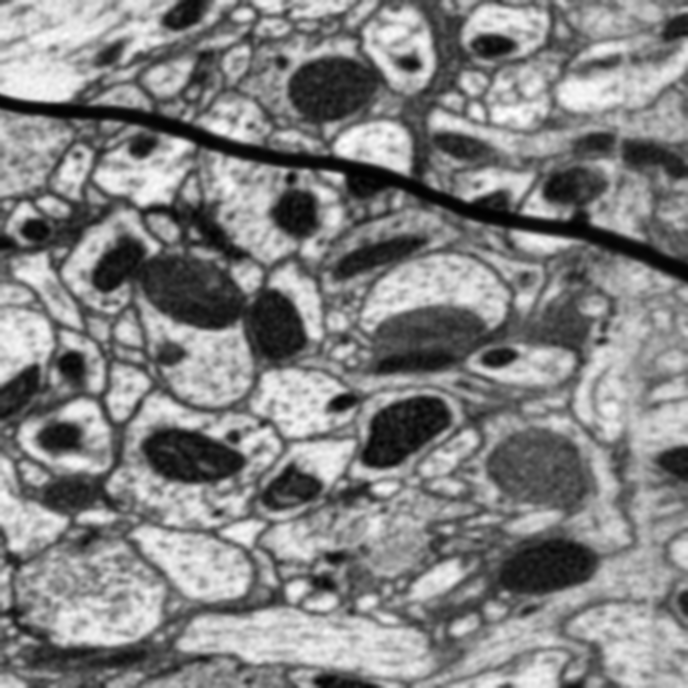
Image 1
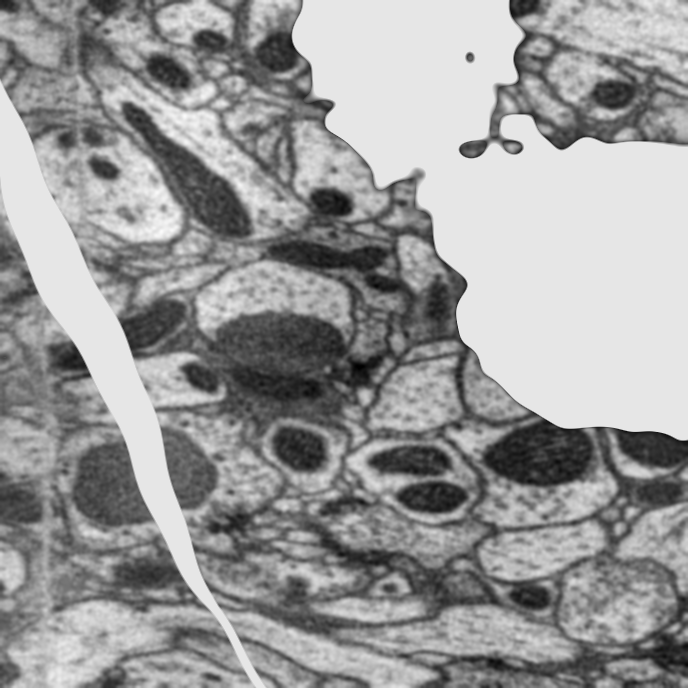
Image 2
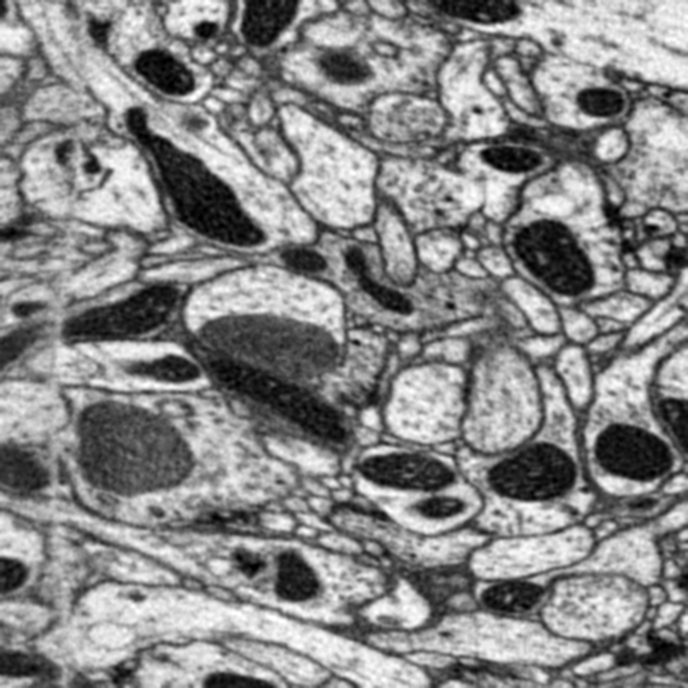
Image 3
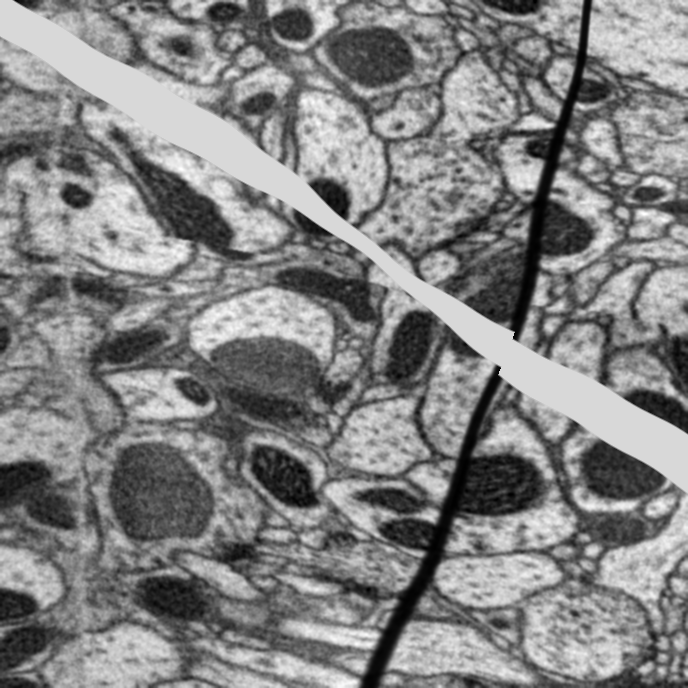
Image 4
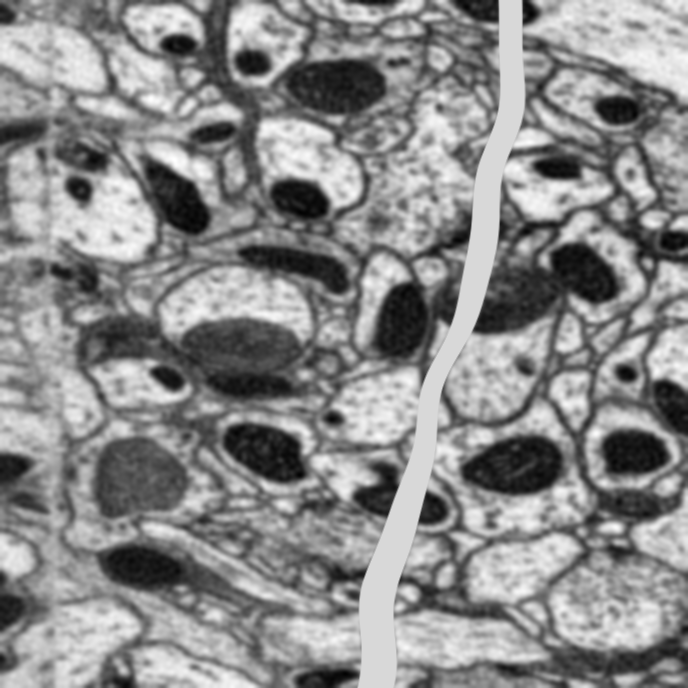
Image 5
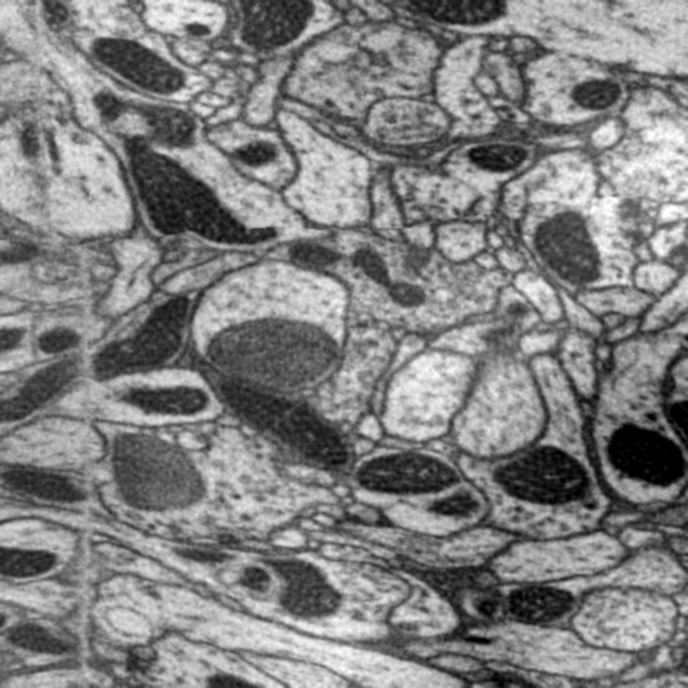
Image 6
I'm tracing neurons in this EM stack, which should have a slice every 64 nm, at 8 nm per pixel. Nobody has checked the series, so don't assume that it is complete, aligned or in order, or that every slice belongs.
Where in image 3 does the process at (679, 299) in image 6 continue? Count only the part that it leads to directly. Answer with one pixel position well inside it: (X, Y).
(687, 290)

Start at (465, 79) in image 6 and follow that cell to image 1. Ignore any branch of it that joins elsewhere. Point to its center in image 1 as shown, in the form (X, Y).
(255, 182)

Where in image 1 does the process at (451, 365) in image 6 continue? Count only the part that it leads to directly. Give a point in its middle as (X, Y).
(303, 403)

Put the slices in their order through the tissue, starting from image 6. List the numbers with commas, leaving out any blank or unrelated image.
6, 3, 2, 4, 5, 1

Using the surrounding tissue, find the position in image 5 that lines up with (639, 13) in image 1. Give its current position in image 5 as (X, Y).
(40, 0)

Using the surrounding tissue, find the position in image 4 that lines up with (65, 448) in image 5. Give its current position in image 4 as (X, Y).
(91, 454)

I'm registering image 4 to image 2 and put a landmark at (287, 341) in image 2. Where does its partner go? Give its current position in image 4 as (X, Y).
(274, 365)

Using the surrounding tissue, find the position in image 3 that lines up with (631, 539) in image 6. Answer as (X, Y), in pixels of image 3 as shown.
(610, 531)

